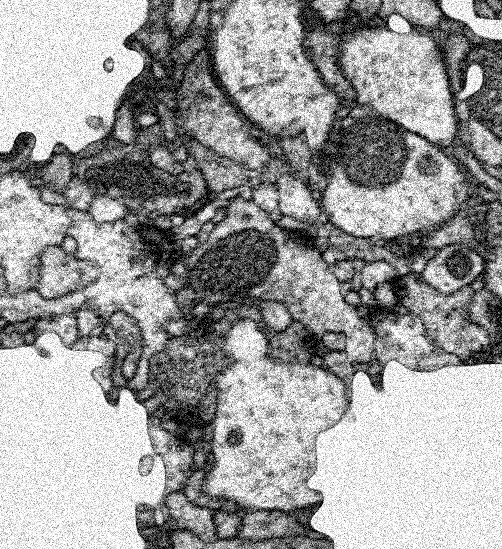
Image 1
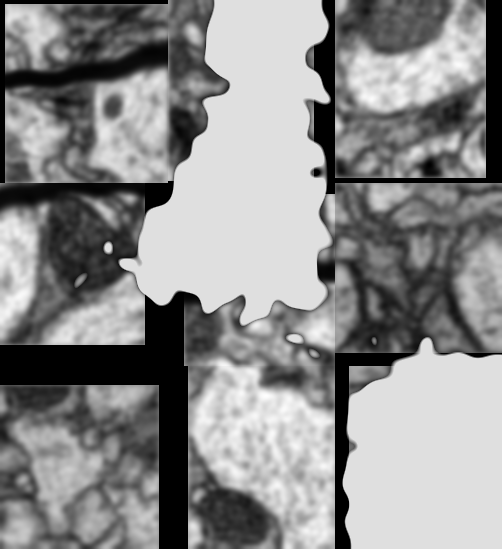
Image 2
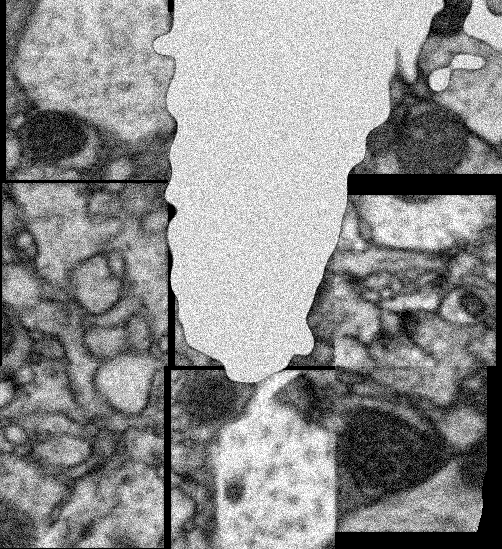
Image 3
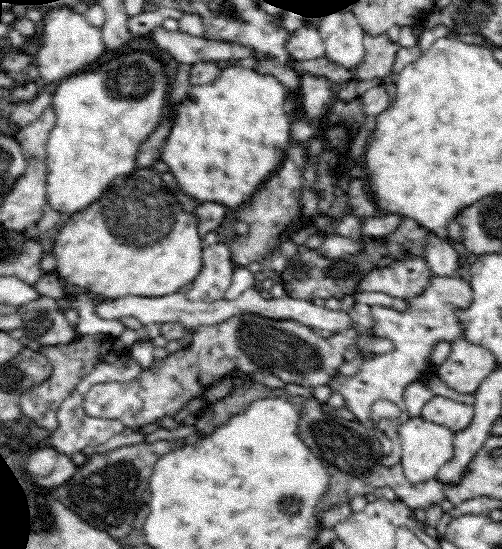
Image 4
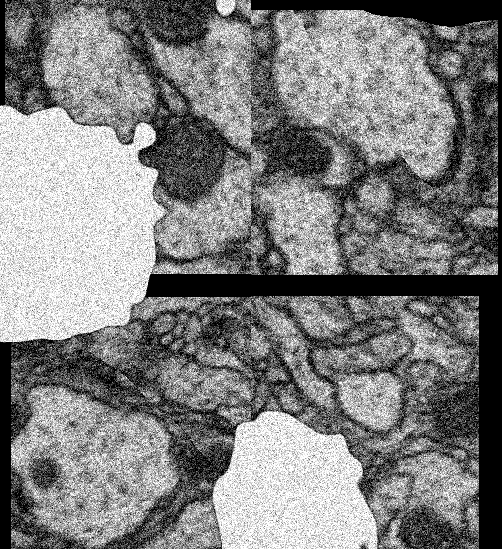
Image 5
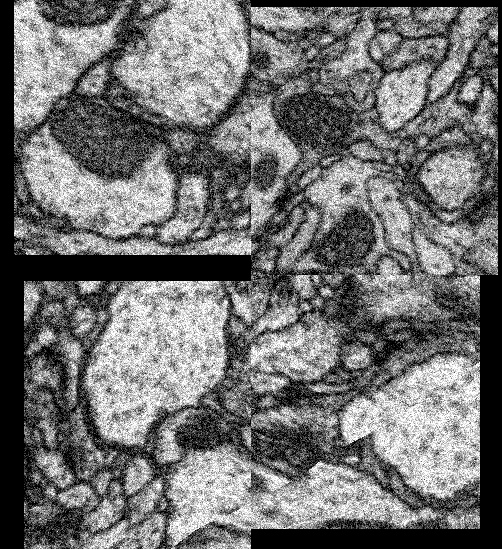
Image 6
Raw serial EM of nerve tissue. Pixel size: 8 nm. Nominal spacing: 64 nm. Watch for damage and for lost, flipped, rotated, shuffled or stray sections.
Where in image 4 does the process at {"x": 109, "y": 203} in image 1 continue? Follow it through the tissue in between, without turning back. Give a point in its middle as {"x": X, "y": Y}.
{"x": 383, "y": 300}

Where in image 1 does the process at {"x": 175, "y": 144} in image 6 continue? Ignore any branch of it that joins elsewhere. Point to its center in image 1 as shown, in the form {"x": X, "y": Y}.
{"x": 298, "y": 158}

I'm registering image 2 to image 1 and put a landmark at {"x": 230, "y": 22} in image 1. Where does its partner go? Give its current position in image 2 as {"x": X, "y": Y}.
{"x": 471, "y": 269}

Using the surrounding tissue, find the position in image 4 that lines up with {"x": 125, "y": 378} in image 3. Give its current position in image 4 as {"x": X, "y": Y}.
{"x": 423, "y": 450}

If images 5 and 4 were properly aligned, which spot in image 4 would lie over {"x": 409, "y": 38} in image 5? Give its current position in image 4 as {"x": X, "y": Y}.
{"x": 410, "y": 74}

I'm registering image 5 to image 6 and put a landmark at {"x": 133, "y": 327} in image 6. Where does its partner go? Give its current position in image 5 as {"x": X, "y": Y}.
{"x": 404, "y": 70}

